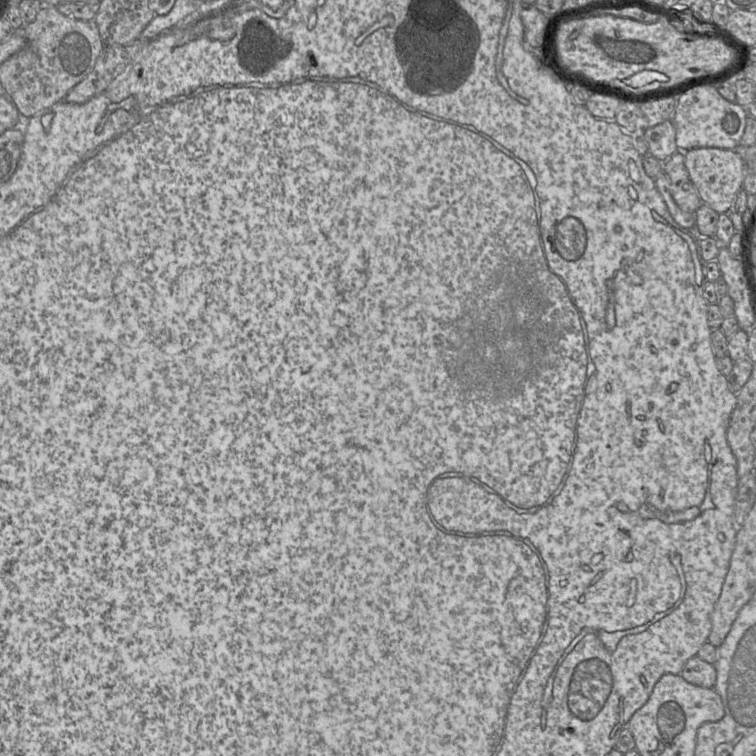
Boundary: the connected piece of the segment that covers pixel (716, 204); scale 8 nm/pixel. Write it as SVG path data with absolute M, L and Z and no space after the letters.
M694 148L685 152L685 167L703 204L718 214L730 210L737 194L743 189L744 164L735 150L721 148Z

